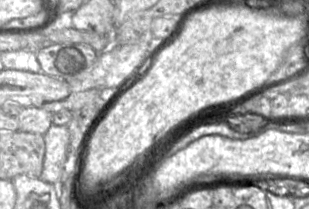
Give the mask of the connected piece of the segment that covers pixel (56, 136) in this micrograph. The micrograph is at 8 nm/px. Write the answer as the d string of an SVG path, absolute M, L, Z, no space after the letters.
M52 124L43 137L45 154L40 179L47 183L56 183L62 174L67 157L70 142L68 127Z

